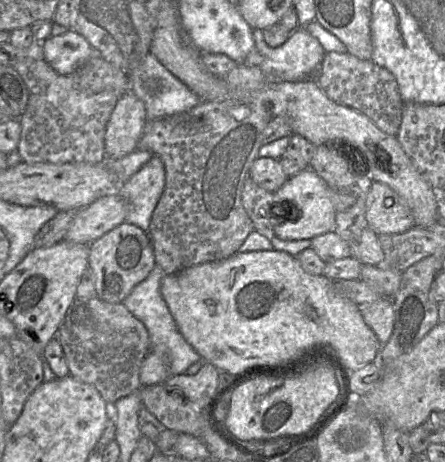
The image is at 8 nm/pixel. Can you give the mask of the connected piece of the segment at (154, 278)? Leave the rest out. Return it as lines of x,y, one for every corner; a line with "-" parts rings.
156,264
147,278
135,286
122,303
145,325
150,337
150,351
162,359
167,365
170,375
184,374
192,364
201,361
202,357
178,330
176,322
161,295
160,282
163,276
162,269

